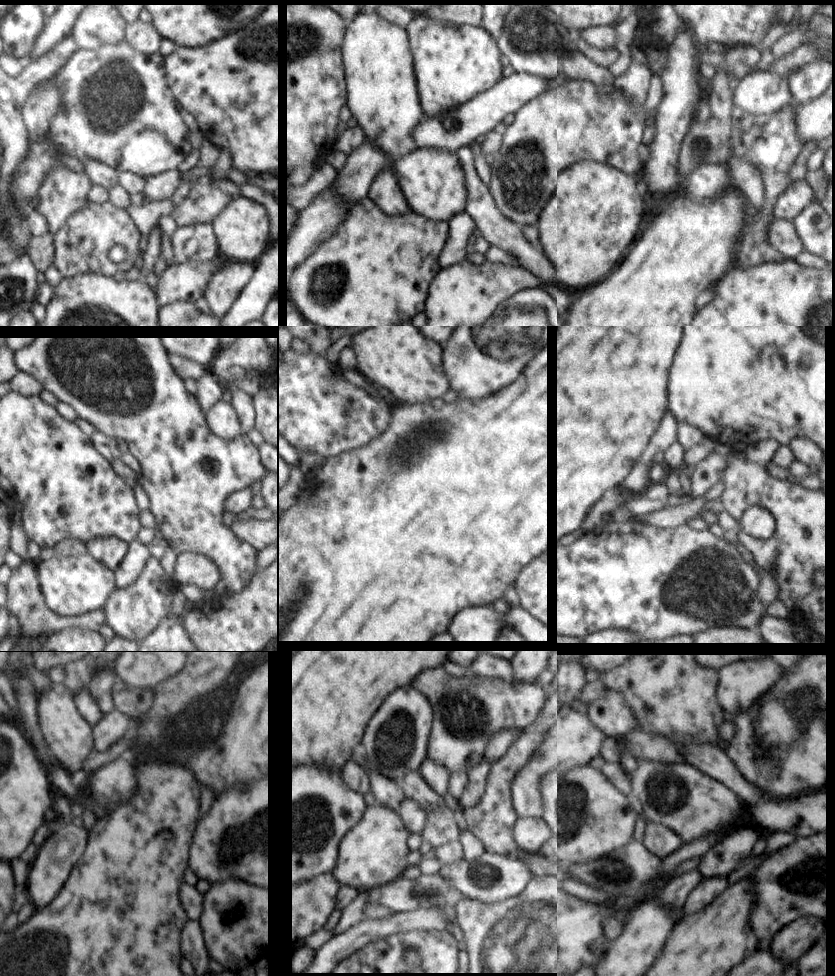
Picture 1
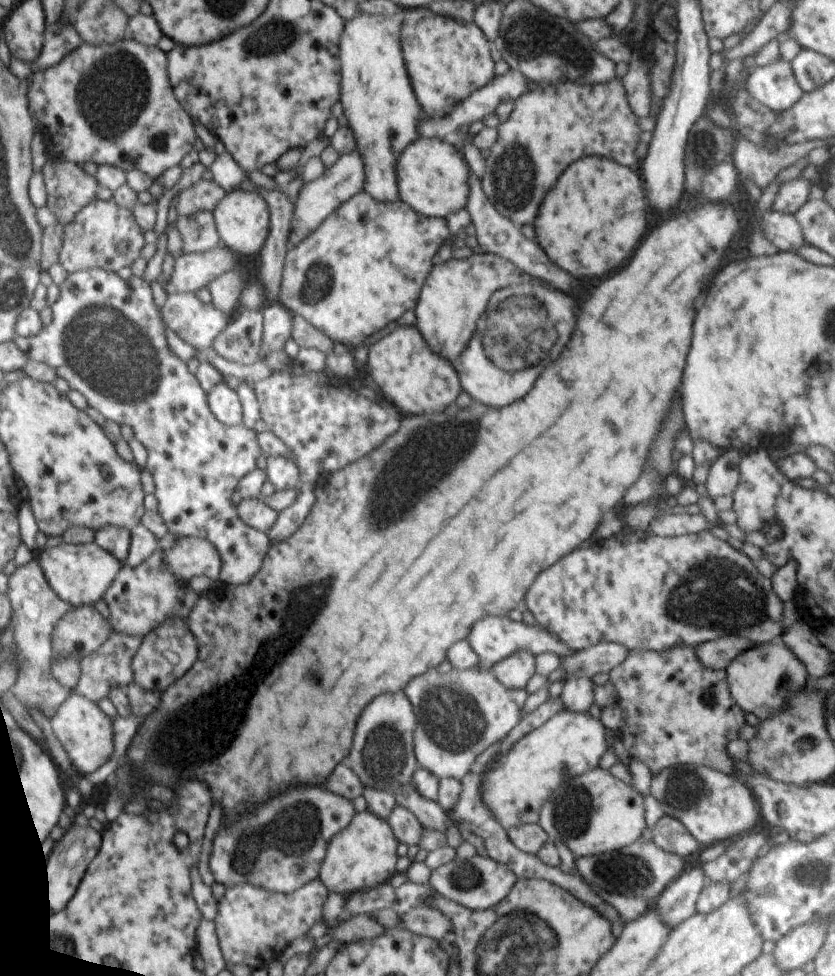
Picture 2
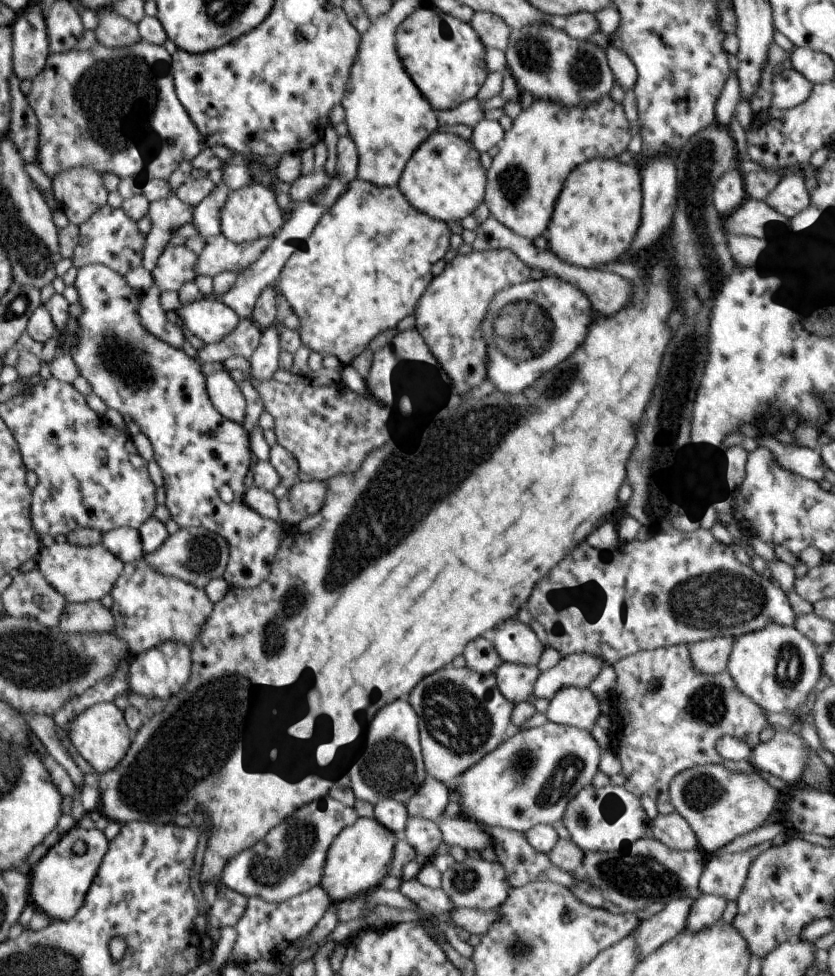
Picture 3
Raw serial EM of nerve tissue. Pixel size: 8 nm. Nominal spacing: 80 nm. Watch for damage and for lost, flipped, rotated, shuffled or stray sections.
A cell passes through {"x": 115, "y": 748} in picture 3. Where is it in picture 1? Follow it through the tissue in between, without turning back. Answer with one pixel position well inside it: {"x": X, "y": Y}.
{"x": 68, "y": 734}

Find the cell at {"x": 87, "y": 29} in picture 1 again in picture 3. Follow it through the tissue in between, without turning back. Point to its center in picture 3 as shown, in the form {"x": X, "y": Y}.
{"x": 115, "y": 31}

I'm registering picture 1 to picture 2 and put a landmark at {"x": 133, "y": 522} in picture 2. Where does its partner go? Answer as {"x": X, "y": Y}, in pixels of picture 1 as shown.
{"x": 131, "y": 534}

